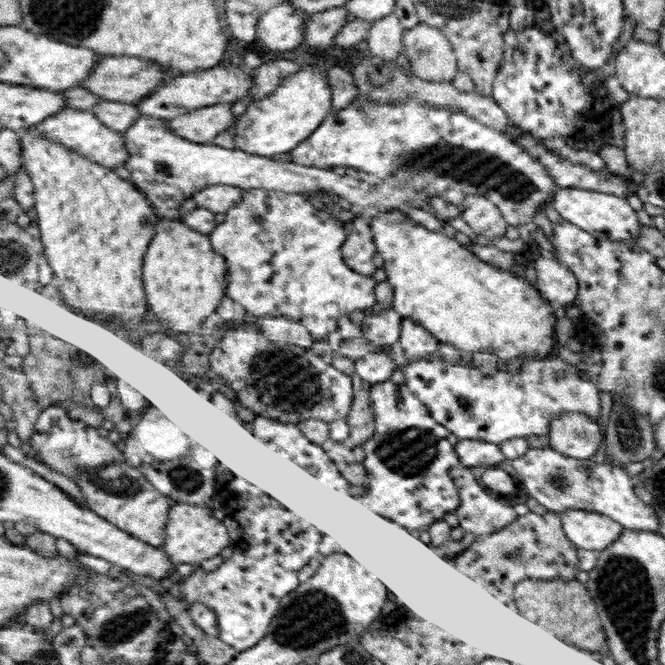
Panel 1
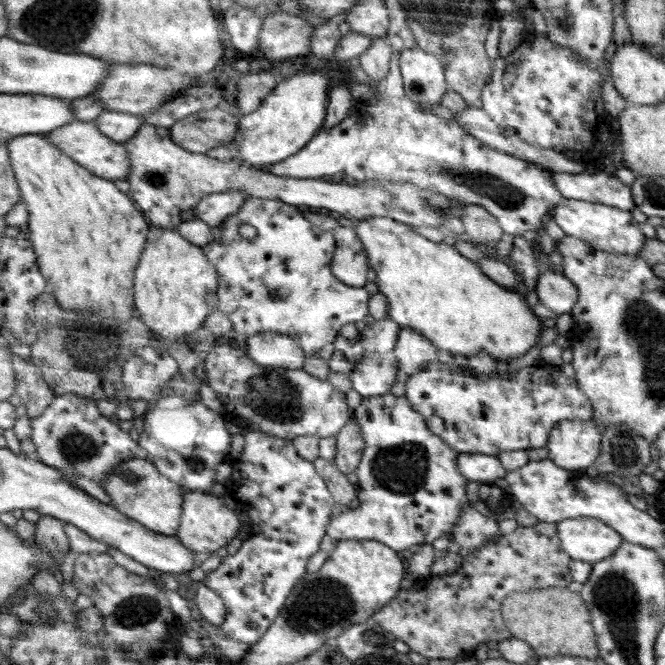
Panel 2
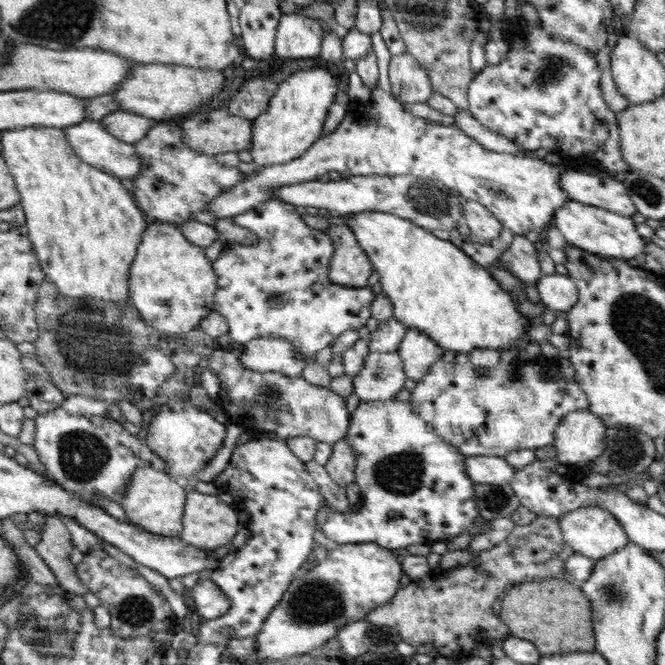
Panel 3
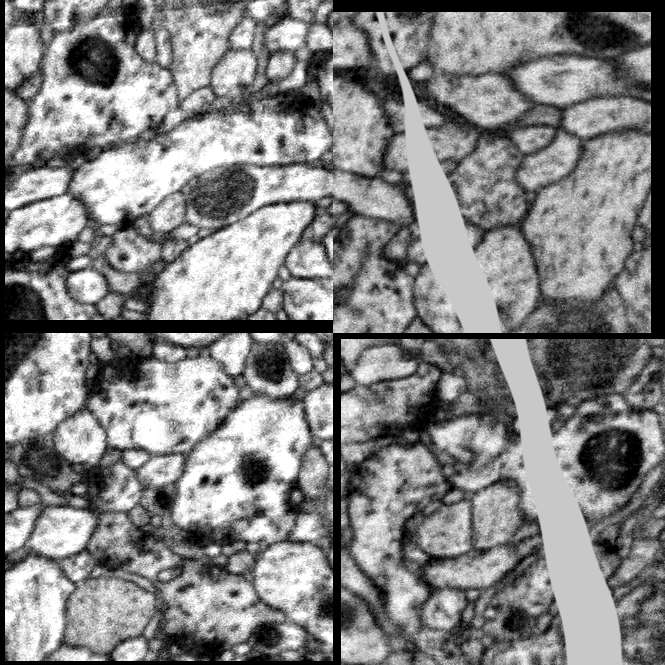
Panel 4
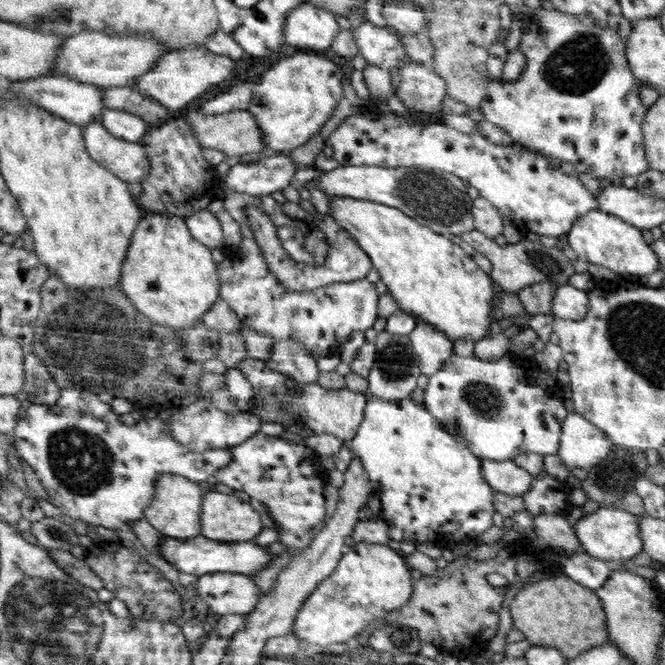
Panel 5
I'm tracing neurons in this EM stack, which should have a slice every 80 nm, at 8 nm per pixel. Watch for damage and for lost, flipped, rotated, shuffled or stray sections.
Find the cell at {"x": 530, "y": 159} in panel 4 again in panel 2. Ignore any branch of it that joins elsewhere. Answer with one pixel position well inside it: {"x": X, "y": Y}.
{"x": 83, "y": 140}

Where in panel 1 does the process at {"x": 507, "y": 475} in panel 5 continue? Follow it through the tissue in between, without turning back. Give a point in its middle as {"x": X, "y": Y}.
{"x": 473, "y": 453}

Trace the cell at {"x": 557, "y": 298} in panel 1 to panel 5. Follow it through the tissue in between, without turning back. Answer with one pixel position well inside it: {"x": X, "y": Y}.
{"x": 570, "y": 304}

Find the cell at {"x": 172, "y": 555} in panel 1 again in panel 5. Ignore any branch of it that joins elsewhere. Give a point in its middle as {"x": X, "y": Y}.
{"x": 228, "y": 520}

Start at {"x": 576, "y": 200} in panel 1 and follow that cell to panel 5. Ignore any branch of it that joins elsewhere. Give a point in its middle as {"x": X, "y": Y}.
{"x": 602, "y": 239}

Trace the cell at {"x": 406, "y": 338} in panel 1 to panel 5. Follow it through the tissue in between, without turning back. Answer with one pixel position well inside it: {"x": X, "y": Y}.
{"x": 433, "y": 348}

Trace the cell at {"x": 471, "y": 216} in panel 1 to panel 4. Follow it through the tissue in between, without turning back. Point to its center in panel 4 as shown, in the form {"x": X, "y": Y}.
{"x": 168, "y": 214}

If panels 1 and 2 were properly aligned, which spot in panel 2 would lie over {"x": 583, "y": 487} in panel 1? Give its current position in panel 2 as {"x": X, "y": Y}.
{"x": 576, "y": 497}

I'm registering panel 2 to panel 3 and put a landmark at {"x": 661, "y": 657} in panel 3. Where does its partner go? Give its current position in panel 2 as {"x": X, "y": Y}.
{"x": 663, "y": 659}

